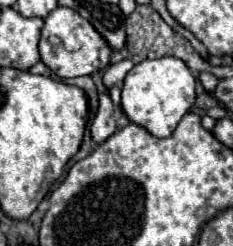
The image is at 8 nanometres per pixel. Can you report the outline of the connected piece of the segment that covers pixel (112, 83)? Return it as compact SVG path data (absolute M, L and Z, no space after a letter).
M124 59L124 61L120 61L120 63L110 65L110 67L106 69L106 73L104 73L104 85L108 87L108 93L110 93L112 101L114 101L116 111L122 111L122 109L120 109L122 83L124 83L126 73L128 73L132 67L134 67L134 63L132 63L130 59Z

